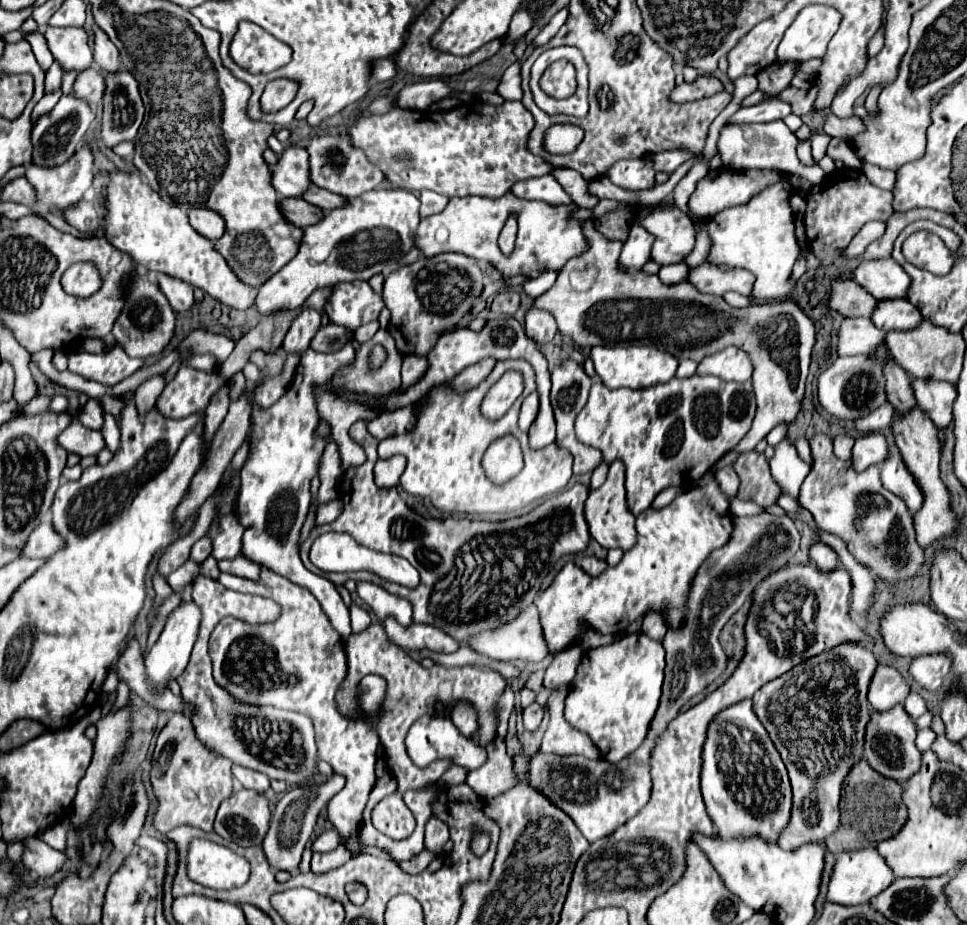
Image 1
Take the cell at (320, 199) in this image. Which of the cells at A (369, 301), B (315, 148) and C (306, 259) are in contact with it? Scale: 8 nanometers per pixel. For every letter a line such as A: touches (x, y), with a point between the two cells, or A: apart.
A: apart
B: touches (328, 191)
C: touches (337, 206)

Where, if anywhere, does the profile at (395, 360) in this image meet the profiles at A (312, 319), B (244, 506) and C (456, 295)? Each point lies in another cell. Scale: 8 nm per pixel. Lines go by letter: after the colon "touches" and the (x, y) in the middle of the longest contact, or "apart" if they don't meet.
A: apart
B: touches (338, 369)
C: touches (397, 349)

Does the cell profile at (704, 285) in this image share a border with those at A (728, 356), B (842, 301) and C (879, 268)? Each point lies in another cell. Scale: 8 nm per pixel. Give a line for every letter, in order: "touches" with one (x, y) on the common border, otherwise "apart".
A: apart
B: apart
C: apart

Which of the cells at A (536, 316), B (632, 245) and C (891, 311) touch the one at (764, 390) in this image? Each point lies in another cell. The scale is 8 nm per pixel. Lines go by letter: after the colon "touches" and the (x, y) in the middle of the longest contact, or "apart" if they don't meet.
A: touches (549, 313)
B: touches (619, 254)
C: apart

